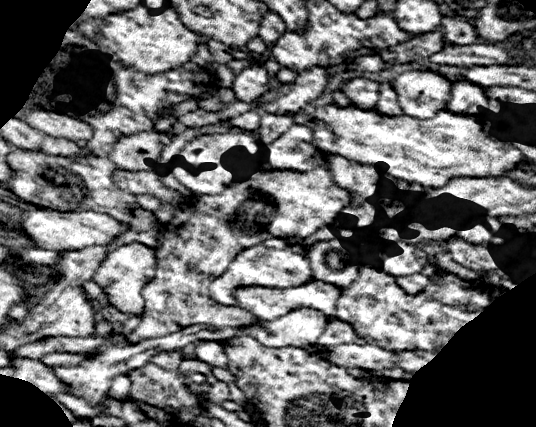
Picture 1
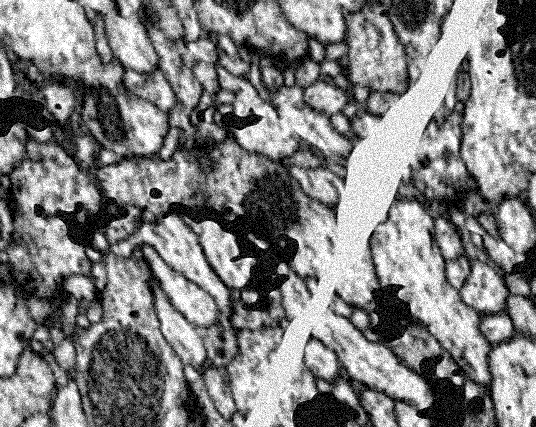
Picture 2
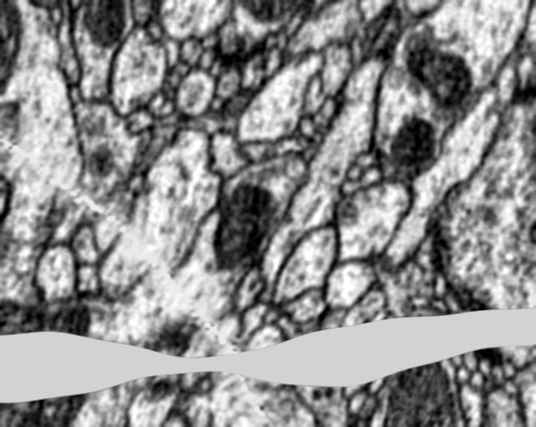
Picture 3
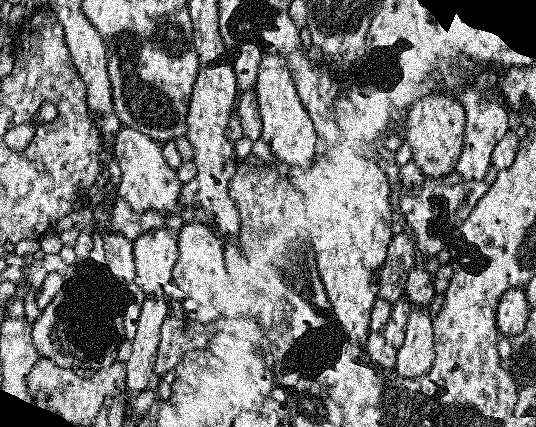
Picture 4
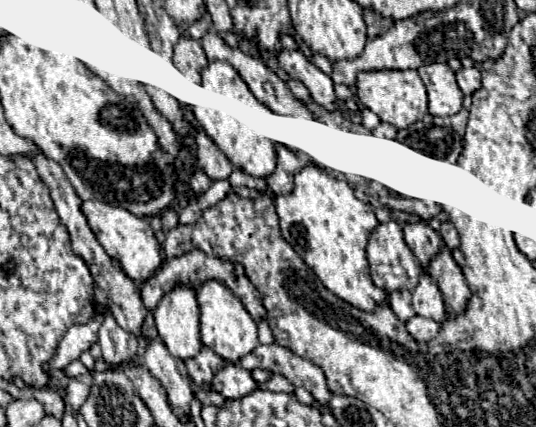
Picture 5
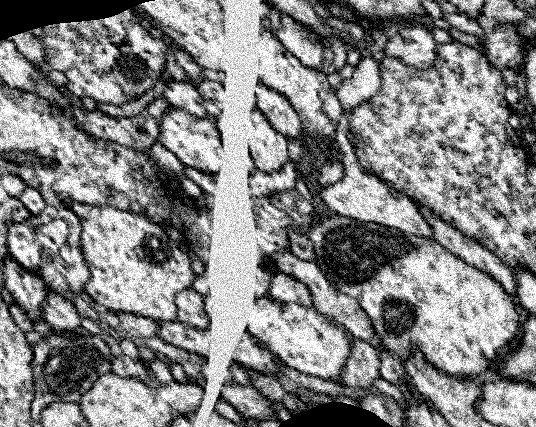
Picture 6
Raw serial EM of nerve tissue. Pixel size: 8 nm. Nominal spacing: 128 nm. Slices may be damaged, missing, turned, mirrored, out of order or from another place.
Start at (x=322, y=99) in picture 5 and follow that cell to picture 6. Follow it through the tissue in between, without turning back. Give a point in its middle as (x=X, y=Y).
(x=244, y=399)

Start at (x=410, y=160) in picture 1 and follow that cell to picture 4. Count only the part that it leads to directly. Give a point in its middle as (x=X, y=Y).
(x=350, y=218)

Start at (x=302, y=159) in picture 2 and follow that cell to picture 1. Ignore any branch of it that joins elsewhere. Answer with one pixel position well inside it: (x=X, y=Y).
(x=272, y=126)

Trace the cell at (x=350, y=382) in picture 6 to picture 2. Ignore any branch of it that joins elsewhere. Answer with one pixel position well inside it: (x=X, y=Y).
(x=205, y=73)

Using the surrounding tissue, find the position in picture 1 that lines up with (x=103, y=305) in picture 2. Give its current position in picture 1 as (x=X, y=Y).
(x=256, y=402)

